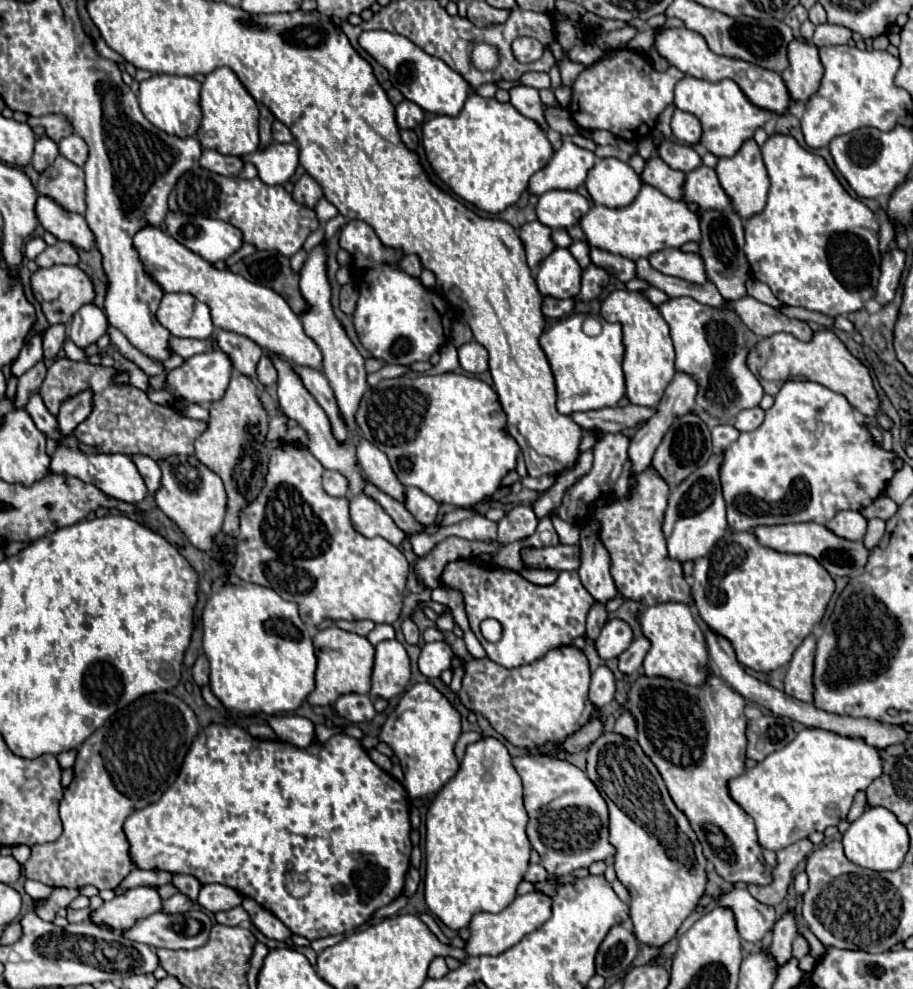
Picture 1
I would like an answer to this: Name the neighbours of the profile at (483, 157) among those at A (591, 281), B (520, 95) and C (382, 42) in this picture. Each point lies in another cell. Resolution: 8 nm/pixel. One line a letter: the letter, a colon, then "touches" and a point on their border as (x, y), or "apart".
A: apart
B: touches (528, 117)
C: touches (449, 115)

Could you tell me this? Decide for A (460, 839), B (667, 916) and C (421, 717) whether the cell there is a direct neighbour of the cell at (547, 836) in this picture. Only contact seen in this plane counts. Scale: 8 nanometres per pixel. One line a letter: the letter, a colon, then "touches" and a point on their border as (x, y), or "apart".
A: touches (523, 802)
B: touches (608, 812)
C: apart

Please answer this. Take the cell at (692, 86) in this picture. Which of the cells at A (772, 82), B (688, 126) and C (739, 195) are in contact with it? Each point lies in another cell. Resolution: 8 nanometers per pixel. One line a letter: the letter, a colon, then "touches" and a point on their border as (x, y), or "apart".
A: touches (738, 85)
B: touches (698, 121)
C: touches (737, 151)

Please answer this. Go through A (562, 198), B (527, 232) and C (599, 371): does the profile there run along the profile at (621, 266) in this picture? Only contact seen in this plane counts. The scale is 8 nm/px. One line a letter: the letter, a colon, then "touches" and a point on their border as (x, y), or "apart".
A: apart
B: apart
C: apart

